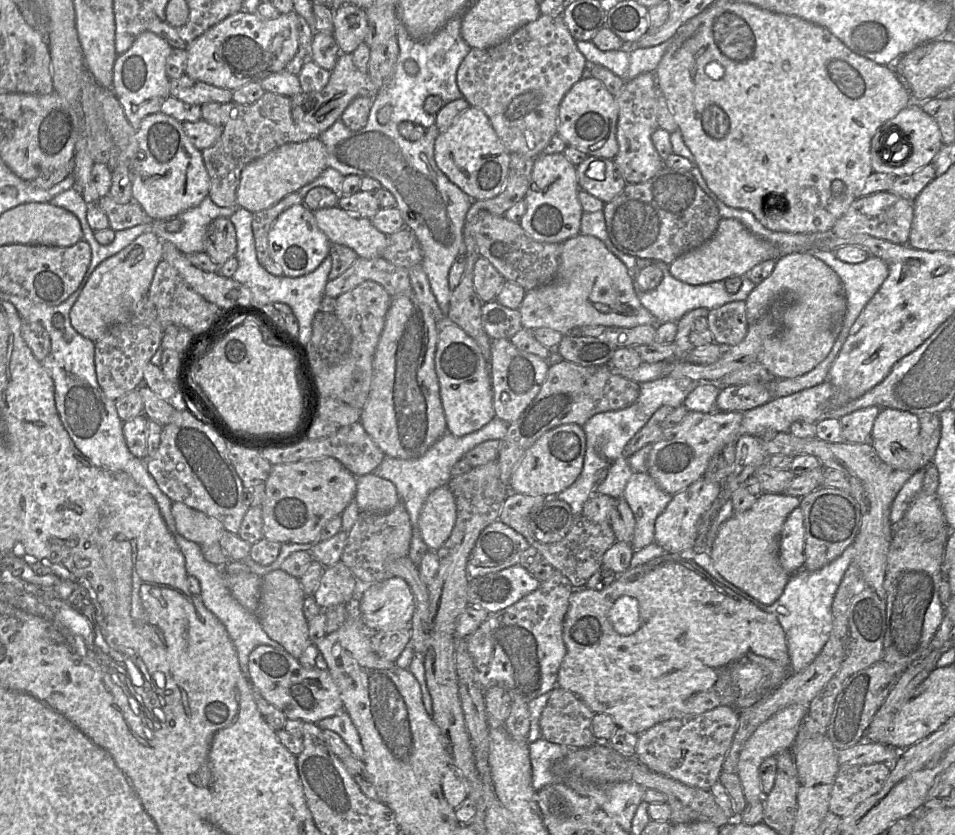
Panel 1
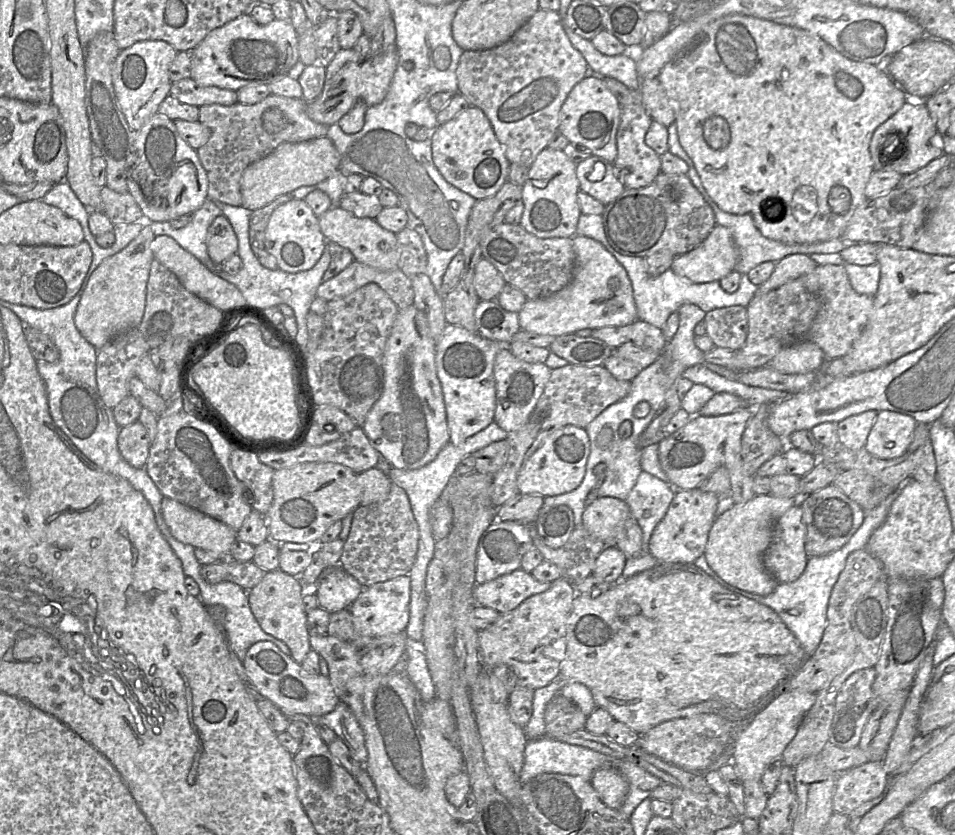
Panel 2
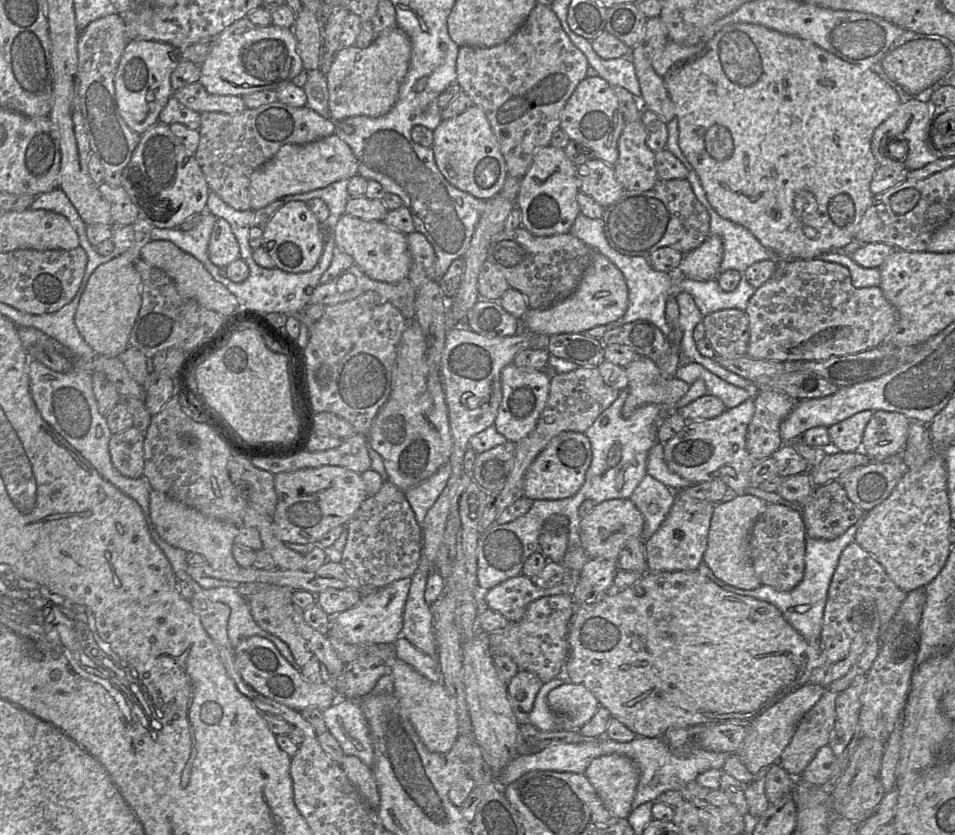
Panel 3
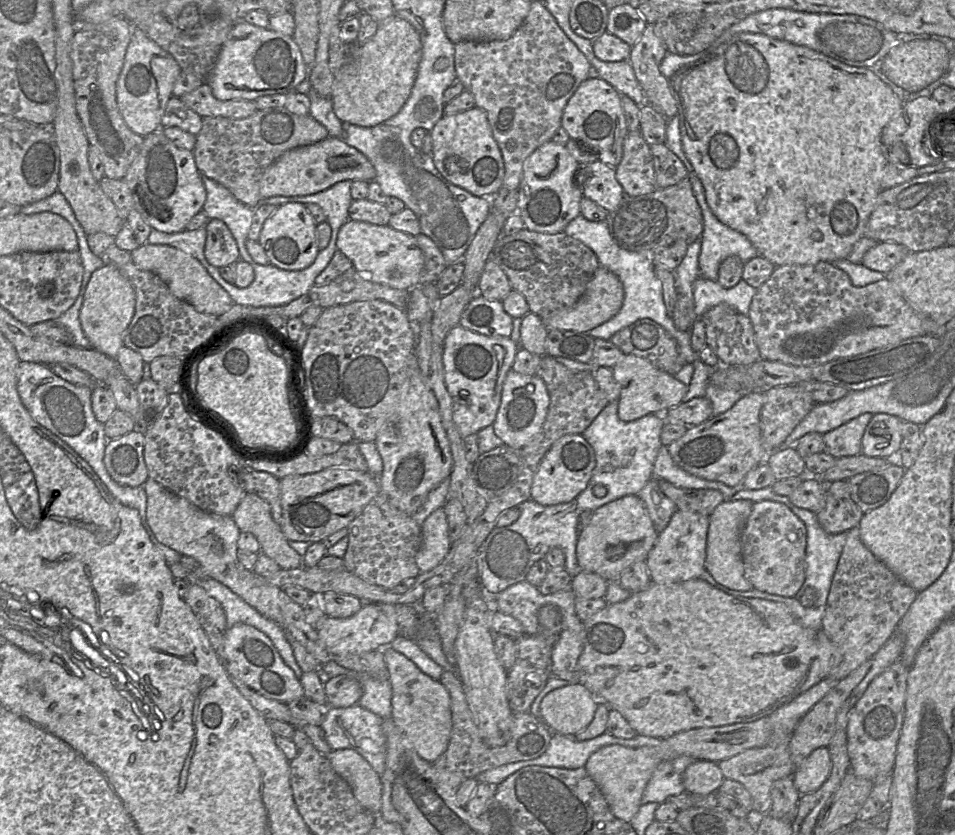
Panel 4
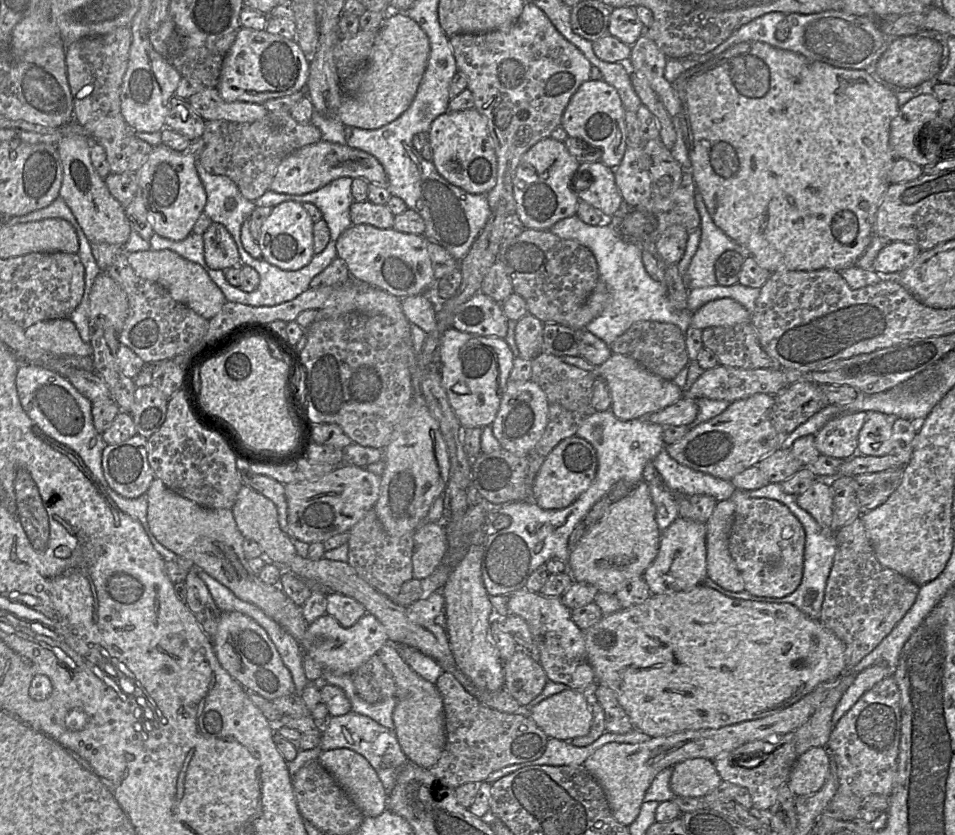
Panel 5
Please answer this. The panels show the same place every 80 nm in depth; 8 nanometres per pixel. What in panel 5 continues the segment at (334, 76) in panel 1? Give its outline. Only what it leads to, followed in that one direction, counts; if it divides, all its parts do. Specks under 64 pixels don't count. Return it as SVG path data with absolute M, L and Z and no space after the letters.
M390 12L377 31L368 60L342 82L342 99L337 112L347 127L374 130L399 118L412 104L427 67L430 42L426 33L413 19L402 12Z

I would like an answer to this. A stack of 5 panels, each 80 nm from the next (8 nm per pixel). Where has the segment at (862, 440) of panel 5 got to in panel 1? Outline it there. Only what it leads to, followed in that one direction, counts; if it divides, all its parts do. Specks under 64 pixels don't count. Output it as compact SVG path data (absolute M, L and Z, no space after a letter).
M882 408L875 419L869 442L882 461L889 466L908 471L923 469L919 416L907 411Z

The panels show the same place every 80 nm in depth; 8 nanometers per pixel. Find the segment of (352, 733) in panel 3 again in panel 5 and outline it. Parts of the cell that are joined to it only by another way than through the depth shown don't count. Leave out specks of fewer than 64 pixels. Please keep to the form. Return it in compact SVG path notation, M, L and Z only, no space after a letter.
M350 711L341 716L329 716L322 727L321 751L348 748L361 754L371 764L381 780L387 796L396 785L402 768L410 761L402 751L394 731L385 728L372 718Z

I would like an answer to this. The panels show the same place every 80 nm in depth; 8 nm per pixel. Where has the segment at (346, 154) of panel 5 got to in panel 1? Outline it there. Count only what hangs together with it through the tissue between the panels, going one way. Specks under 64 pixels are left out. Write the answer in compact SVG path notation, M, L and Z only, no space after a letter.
M319 137L286 143L243 168L236 192L236 204L252 213L268 209L287 195L313 182L326 168L327 152Z

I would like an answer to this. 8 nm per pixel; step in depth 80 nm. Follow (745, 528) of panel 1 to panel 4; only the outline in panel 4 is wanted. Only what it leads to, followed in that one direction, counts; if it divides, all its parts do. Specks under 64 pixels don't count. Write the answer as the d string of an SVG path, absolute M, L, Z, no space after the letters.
M745 499L724 500L709 516L705 569L720 584L733 589L746 591L753 588L745 576L741 557L740 535L752 510L753 502Z

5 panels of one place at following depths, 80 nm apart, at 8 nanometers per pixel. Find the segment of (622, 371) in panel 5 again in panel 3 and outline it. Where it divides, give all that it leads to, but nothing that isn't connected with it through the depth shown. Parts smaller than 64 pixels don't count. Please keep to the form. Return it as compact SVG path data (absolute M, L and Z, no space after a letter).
M638 356L624 370L628 385L621 414L625 418L639 407L651 403L675 408L675 404L690 388L688 383L677 377L664 377L659 366L645 356Z

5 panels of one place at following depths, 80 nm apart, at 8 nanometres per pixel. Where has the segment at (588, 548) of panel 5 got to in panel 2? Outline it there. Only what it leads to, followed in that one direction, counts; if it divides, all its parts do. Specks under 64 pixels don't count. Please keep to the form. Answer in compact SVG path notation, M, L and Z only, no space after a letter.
M597 497L585 507L581 522L594 538L606 545L614 545L617 533L630 517L633 516L625 500Z

